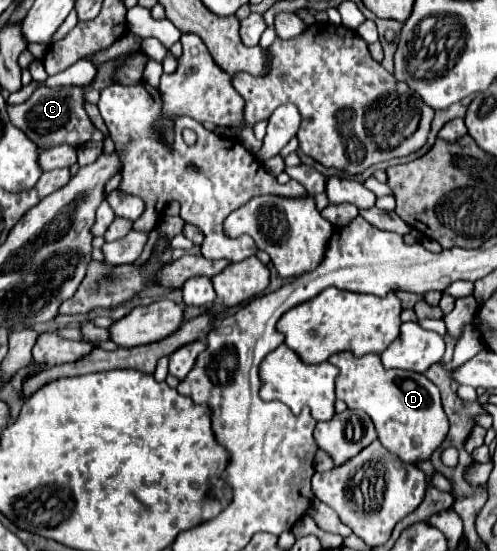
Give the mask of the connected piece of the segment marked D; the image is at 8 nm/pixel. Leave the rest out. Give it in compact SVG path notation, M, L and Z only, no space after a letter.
M345 351L331 355L329 361L339 367L337 399L343 399L349 409L365 411L373 419L379 441L387 451L411 465L431 459L447 437L449 421L441 407L439 389L425 375L415 371L385 369L381 357L375 353L355 357Z

